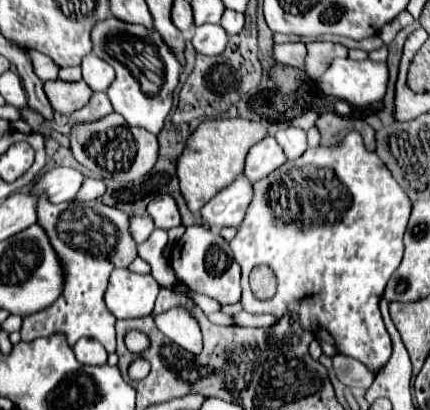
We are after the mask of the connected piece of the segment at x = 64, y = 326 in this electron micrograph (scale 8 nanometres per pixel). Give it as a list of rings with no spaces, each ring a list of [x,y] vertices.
[[[38,199],[36,217],[38,225],[46,231],[64,271],[62,295],[46,309],[22,319],[22,339],[34,341],[38,337],[48,337],[52,333],[64,333],[68,343],[74,345],[80,337],[96,339],[108,349],[116,351],[116,333],[114,333],[114,315],[106,311],[102,295],[110,271],[114,267],[128,267],[136,259],[136,243],[130,239],[126,213],[116,207],[76,207],[76,201],[66,201],[60,205],[50,203],[48,199]]]

